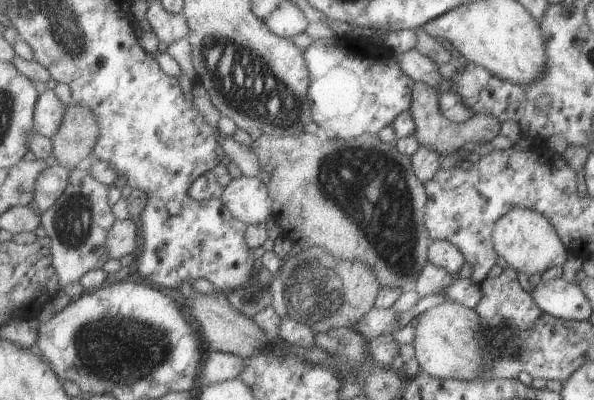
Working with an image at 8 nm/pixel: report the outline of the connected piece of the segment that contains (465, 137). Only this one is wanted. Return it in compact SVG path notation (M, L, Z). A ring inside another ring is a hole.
M418 85L412 89L412 105L408 109L411 112L414 124L414 138L420 146L433 149L438 155L455 153L465 143L481 144L489 142L499 133L500 121L489 114L473 114L462 122L450 122L441 115L438 105L439 93L433 87Z

